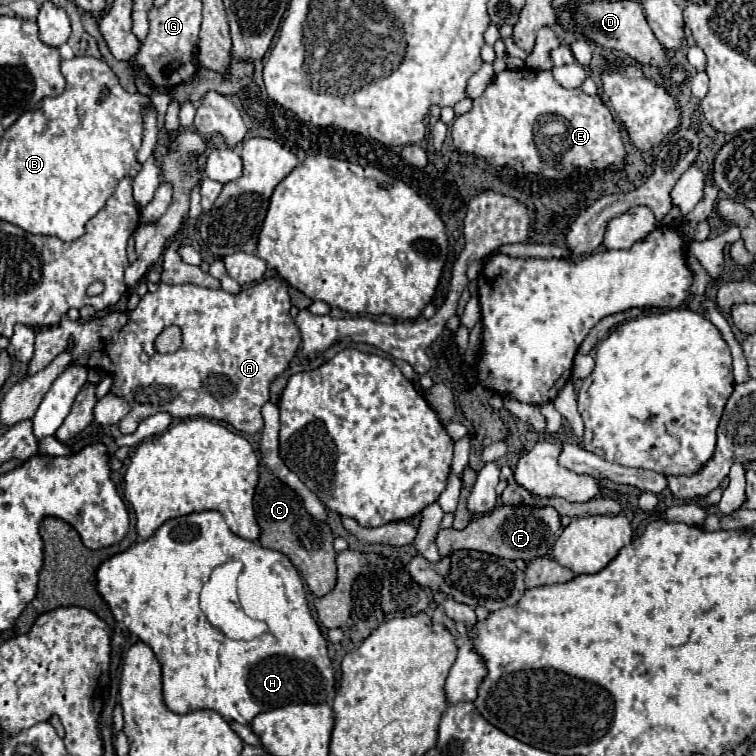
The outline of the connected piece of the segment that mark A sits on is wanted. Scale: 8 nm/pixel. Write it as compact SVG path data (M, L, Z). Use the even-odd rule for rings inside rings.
M279 277L263 279L261 283L251 285L251 287L243 289L243 291L239 291L239 293L235 293L235 295L233 295L233 293L227 293L227 291L223 291L223 289L205 289L205 287L199 287L199 285L165 285L165 283L159 283L159 289L157 289L153 295L147 293L147 295L141 299L141 303L137 305L137 309L131 311L131 313L127 313L127 311L125 311L125 313L109 313L109 315L103 317L103 319L91 319L91 321L85 321L85 323L81 323L81 321L71 321L71 319L65 315L65 317L59 321L59 325L55 325L55 327L43 327L41 331L37 331L37 337L35 337L35 355L33 355L31 363L29 363L27 375L33 375L33 373L41 371L45 365L49 365L59 353L63 353L63 351L69 347L69 339L73 337L73 341L75 341L75 345L73 345L75 361L73 361L73 363L75 363L75 365L87 365L87 367L101 367L101 369L105 369L107 373L111 373L111 375L115 377L115 385L113 385L111 393L119 393L119 395L127 397L129 405L131 405L131 411L129 411L127 417L123 417L123 421L119 423L121 433L135 433L135 429L139 427L139 423L141 423L143 419L155 415L155 413L169 413L169 415L175 417L175 419L199 417L199 415L201 415L201 417L207 417L207 419L225 421L225 423L229 423L231 427L235 427L237 431L241 431L241 433L245 433L245 435L253 435L253 433L257 433L257 431L263 429L261 407L269 401L269 387L271 387L273 379L279 377L279 375L289 367L289 363L291 363L291 359L293 359L293 355L295 355L295 351L299 349L299 343L301 343L299 329L297 329L295 321L291 319L289 309L291 309L291 299L289 299L289 295L287 295L287 285L285 285ZM169 325L177 325L177 327L181 329L181 333L183 333L183 345L181 345L181 349L177 349L175 353L157 353L157 351L155 351L155 339L157 339L157 335L159 335L165 327L169 327Z

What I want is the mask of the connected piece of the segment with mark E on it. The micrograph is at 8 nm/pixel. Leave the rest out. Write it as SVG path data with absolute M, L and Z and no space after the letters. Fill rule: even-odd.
M527 67L513 71L507 69L495 75L483 95L473 101L473 109L455 117L451 135L459 151L485 157L491 165L523 167L523 171L541 173L547 175L547 179L565 179L577 167L581 171L597 173L599 169L607 169L611 165L621 167L625 163L625 145L621 141L619 127L599 95L587 95L583 89L565 89L553 79L551 71L535 71Z

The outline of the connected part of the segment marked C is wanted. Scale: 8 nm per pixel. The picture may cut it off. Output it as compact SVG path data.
M261 473L257 495L255 495L255 513L257 521L263 527L263 535L259 537L259 543L263 547L281 551L291 559L291 563L299 569L303 579L307 581L313 595L323 597L329 593L337 583L337 567L335 567L335 549L333 549L333 533L331 527L325 521L313 519L305 507L301 497L287 487L283 481L279 481L273 473Z

